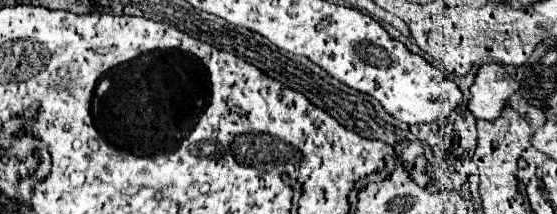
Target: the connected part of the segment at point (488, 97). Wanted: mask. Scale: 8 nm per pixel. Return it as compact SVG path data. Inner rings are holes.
M484 64L470 86L472 98L468 102L468 110L474 118L496 120L516 90L516 80L504 70L502 64Z

